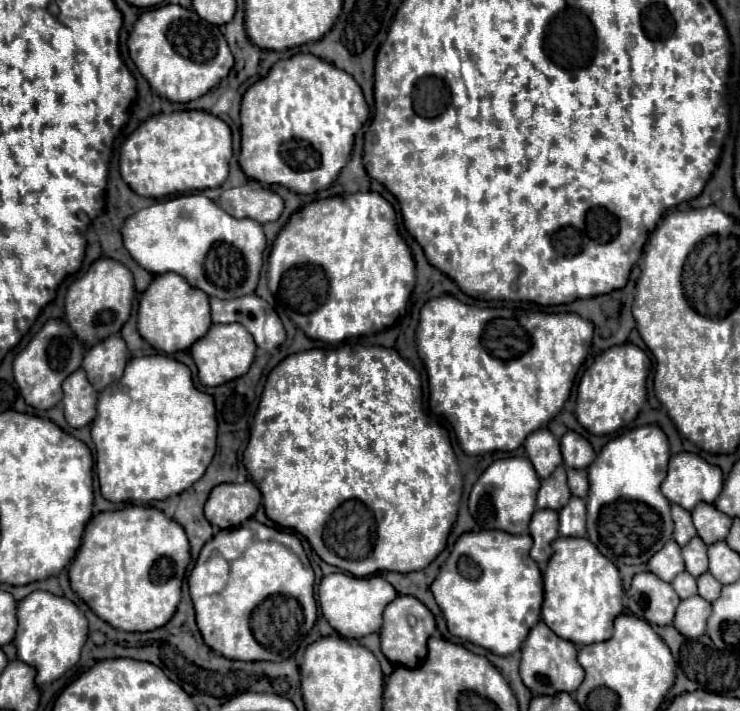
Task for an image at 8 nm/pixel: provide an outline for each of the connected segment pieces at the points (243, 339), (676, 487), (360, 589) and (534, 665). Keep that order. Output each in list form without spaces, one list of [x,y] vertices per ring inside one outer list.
[[[232,323],[232,325],[212,325],[210,331],[200,337],[192,349],[190,349],[196,367],[198,367],[198,379],[202,381],[202,385],[208,387],[216,387],[222,385],[226,381],[232,381],[240,375],[244,375],[252,361],[254,361],[254,353],[256,353],[256,343],[252,341],[252,335],[248,333],[248,329],[244,329],[244,325],[240,323]]]
[[[682,451],[672,455],[668,475],[662,483],[662,493],[670,503],[678,503],[684,509],[694,509],[696,503],[714,503],[722,489],[720,467],[708,463],[696,453]]]
[[[330,573],[324,575],[318,587],[318,601],[322,615],[328,623],[346,637],[362,637],[368,633],[378,633],[382,627],[382,611],[396,597],[396,589],[380,575],[372,577],[354,577],[348,573]]]
[[[538,621],[524,645],[522,645],[522,663],[520,663],[520,675],[524,685],[532,691],[532,695],[556,695],[560,691],[572,693],[580,687],[584,679],[584,669],[576,661],[576,645],[572,641],[566,641],[558,637],[544,621]]]

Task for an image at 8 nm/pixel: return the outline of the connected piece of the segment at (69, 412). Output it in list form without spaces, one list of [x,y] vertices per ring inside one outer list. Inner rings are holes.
[[[76,369],[64,379],[64,417],[70,427],[84,427],[96,417],[98,393],[92,389],[84,369]]]

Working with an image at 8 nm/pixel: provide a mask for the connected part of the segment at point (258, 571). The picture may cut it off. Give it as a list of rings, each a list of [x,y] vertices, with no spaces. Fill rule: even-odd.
[[[254,517],[236,529],[218,531],[212,541],[204,545],[188,577],[188,587],[204,643],[228,659],[284,661],[296,653],[300,641],[310,633],[318,617],[314,599],[314,571],[300,539],[294,533],[266,527]]]

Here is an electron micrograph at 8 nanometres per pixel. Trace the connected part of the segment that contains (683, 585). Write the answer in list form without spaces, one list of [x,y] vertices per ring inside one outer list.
[[[682,571],[680,575],[674,577],[672,587],[680,595],[680,599],[686,599],[686,597],[696,595],[696,579],[690,573],[686,573],[686,571]]]

